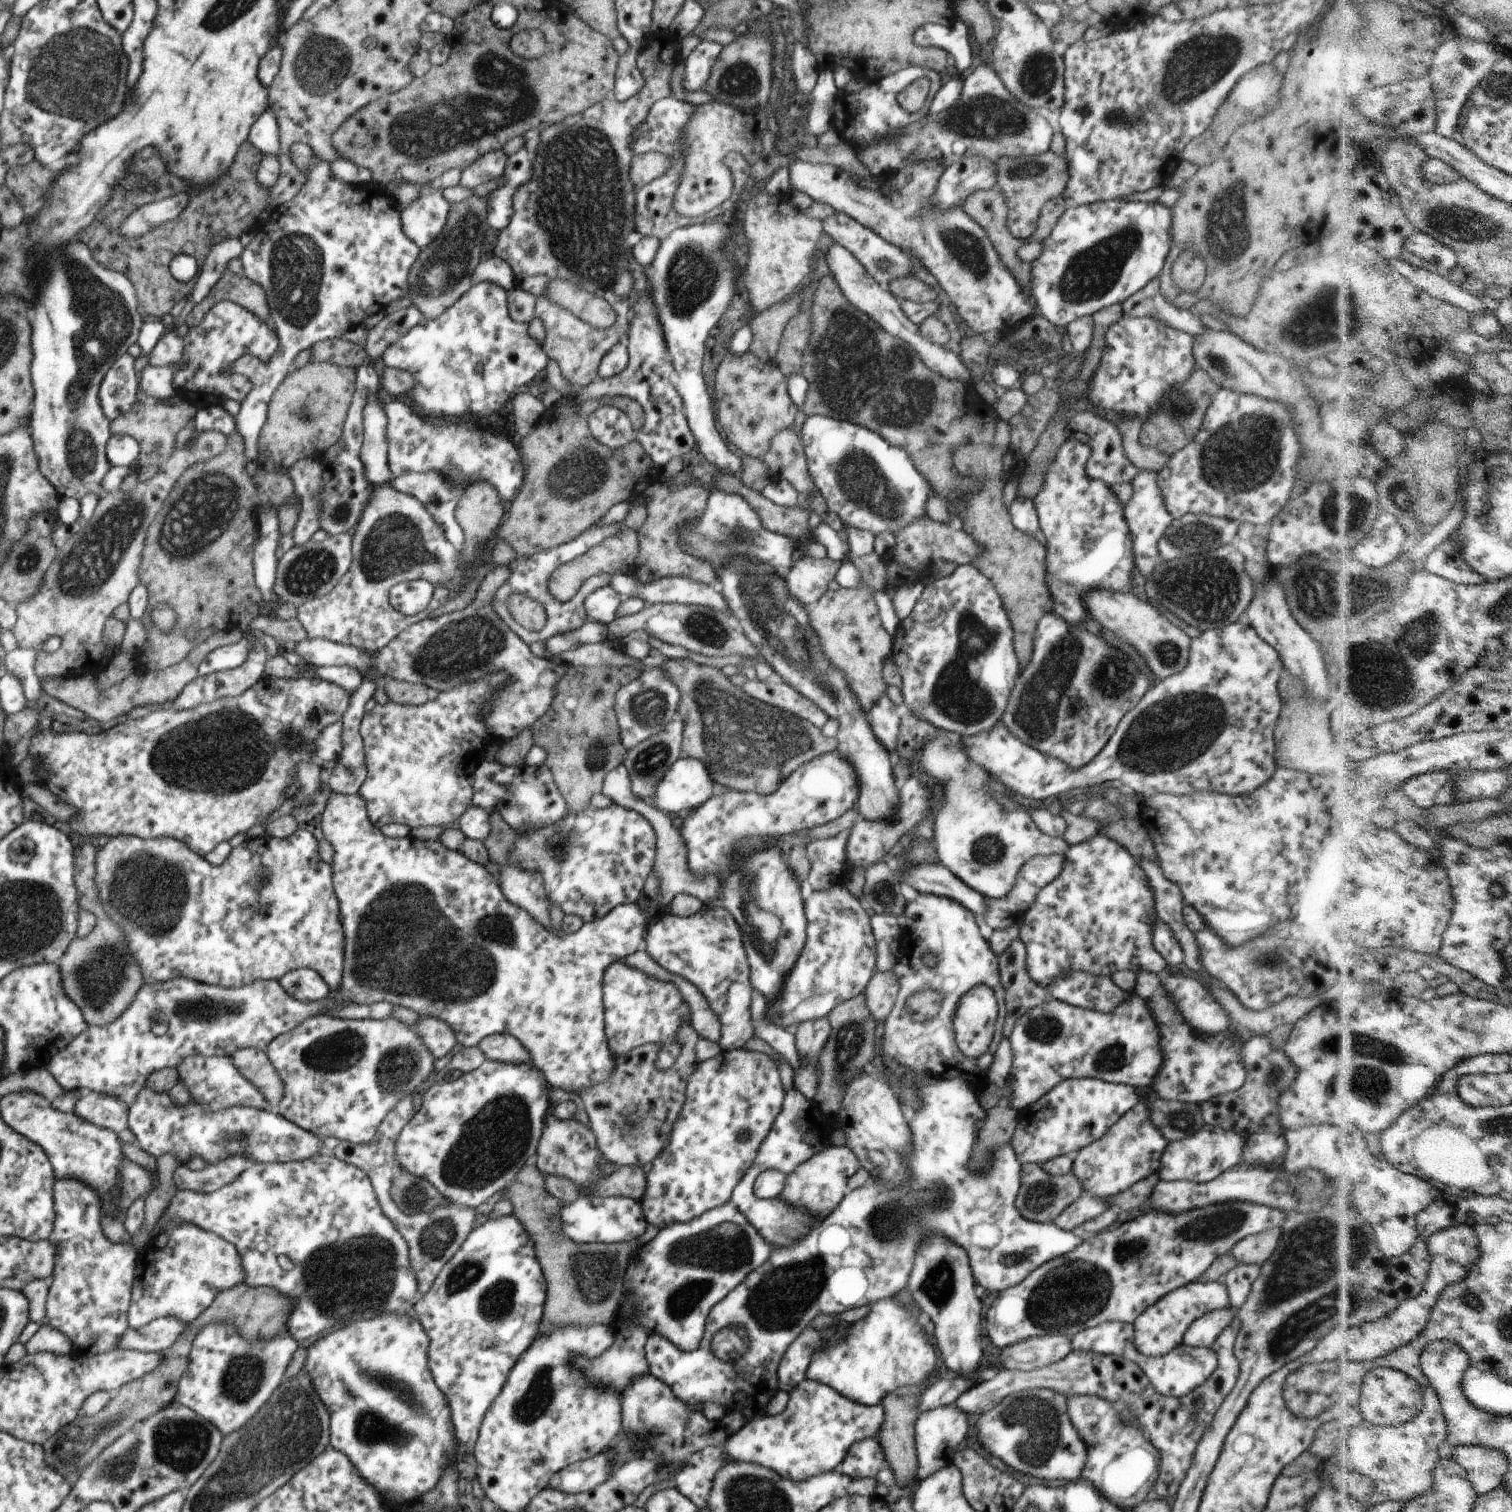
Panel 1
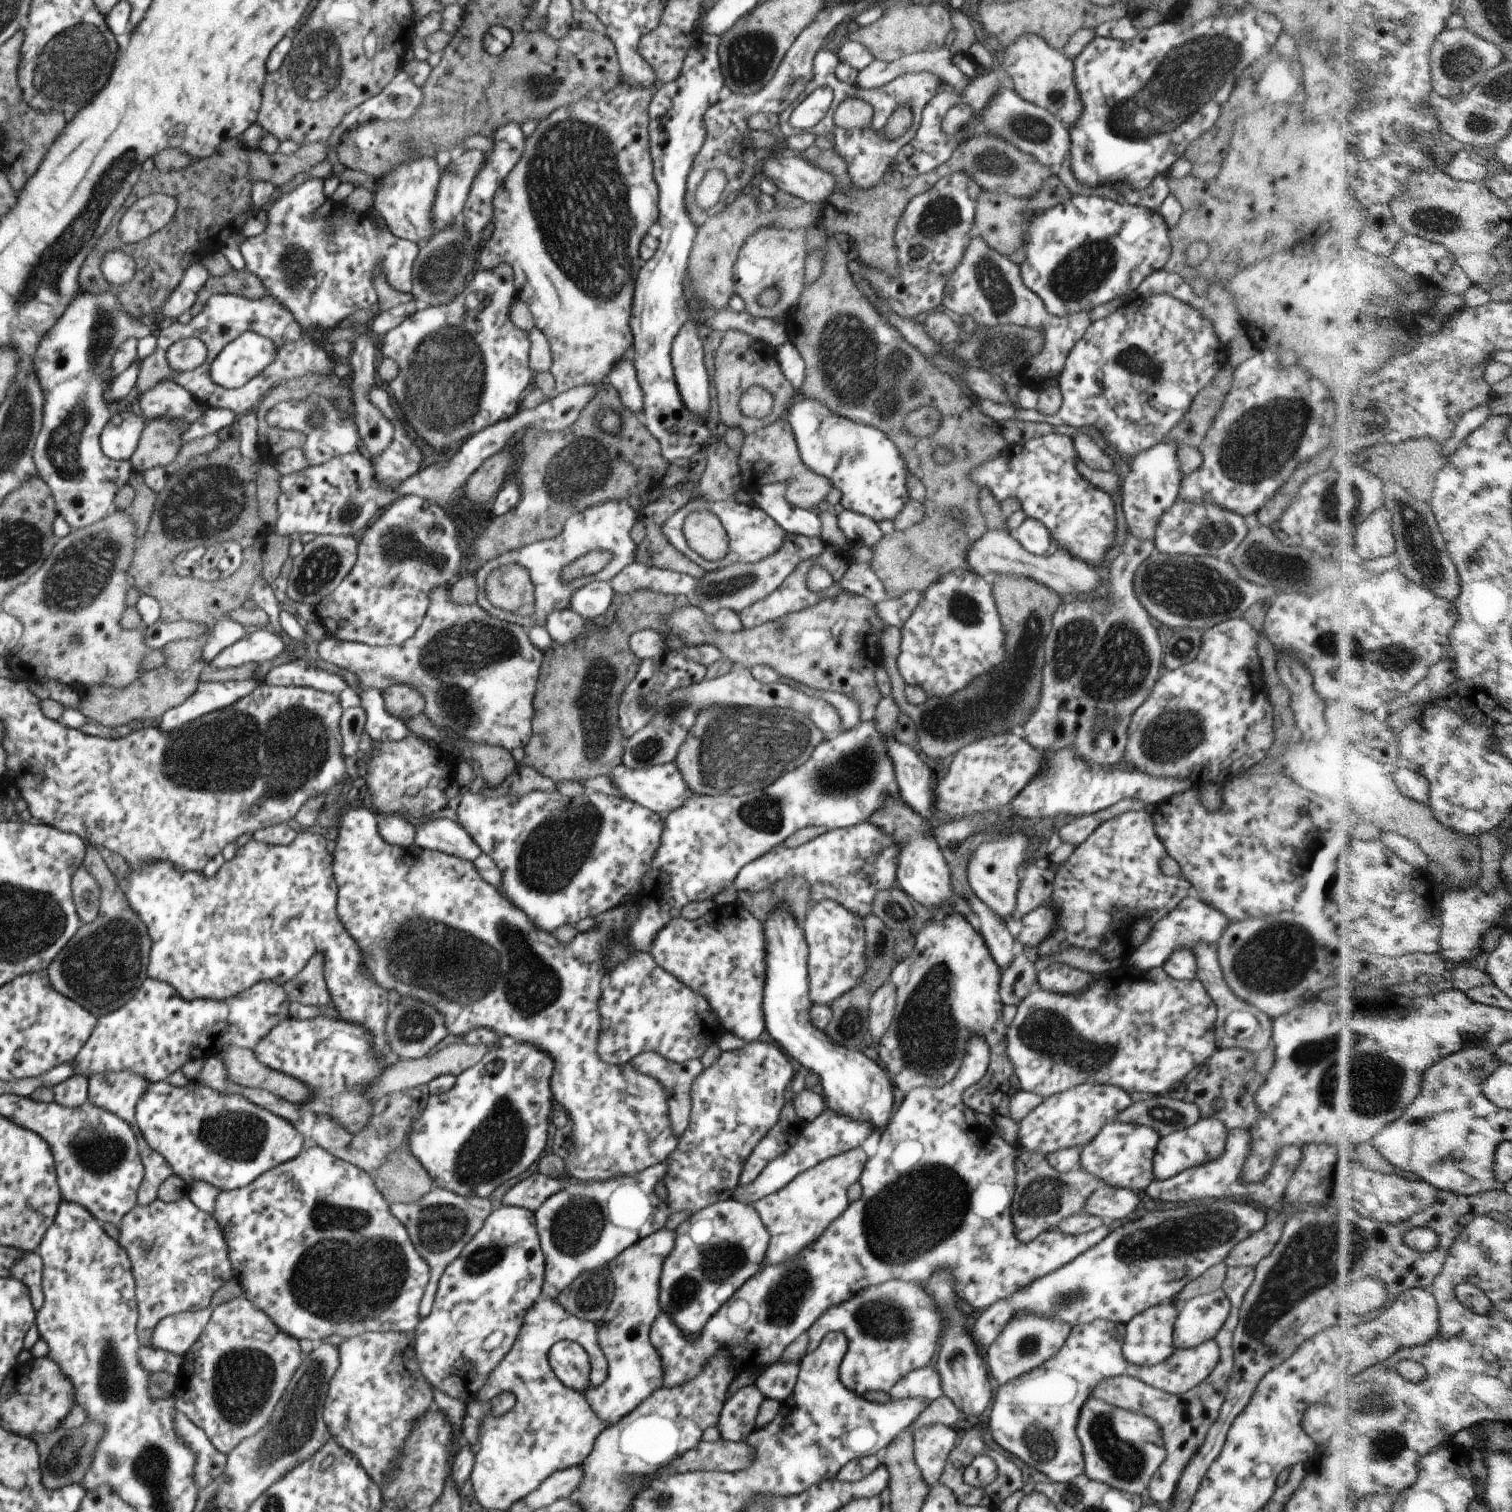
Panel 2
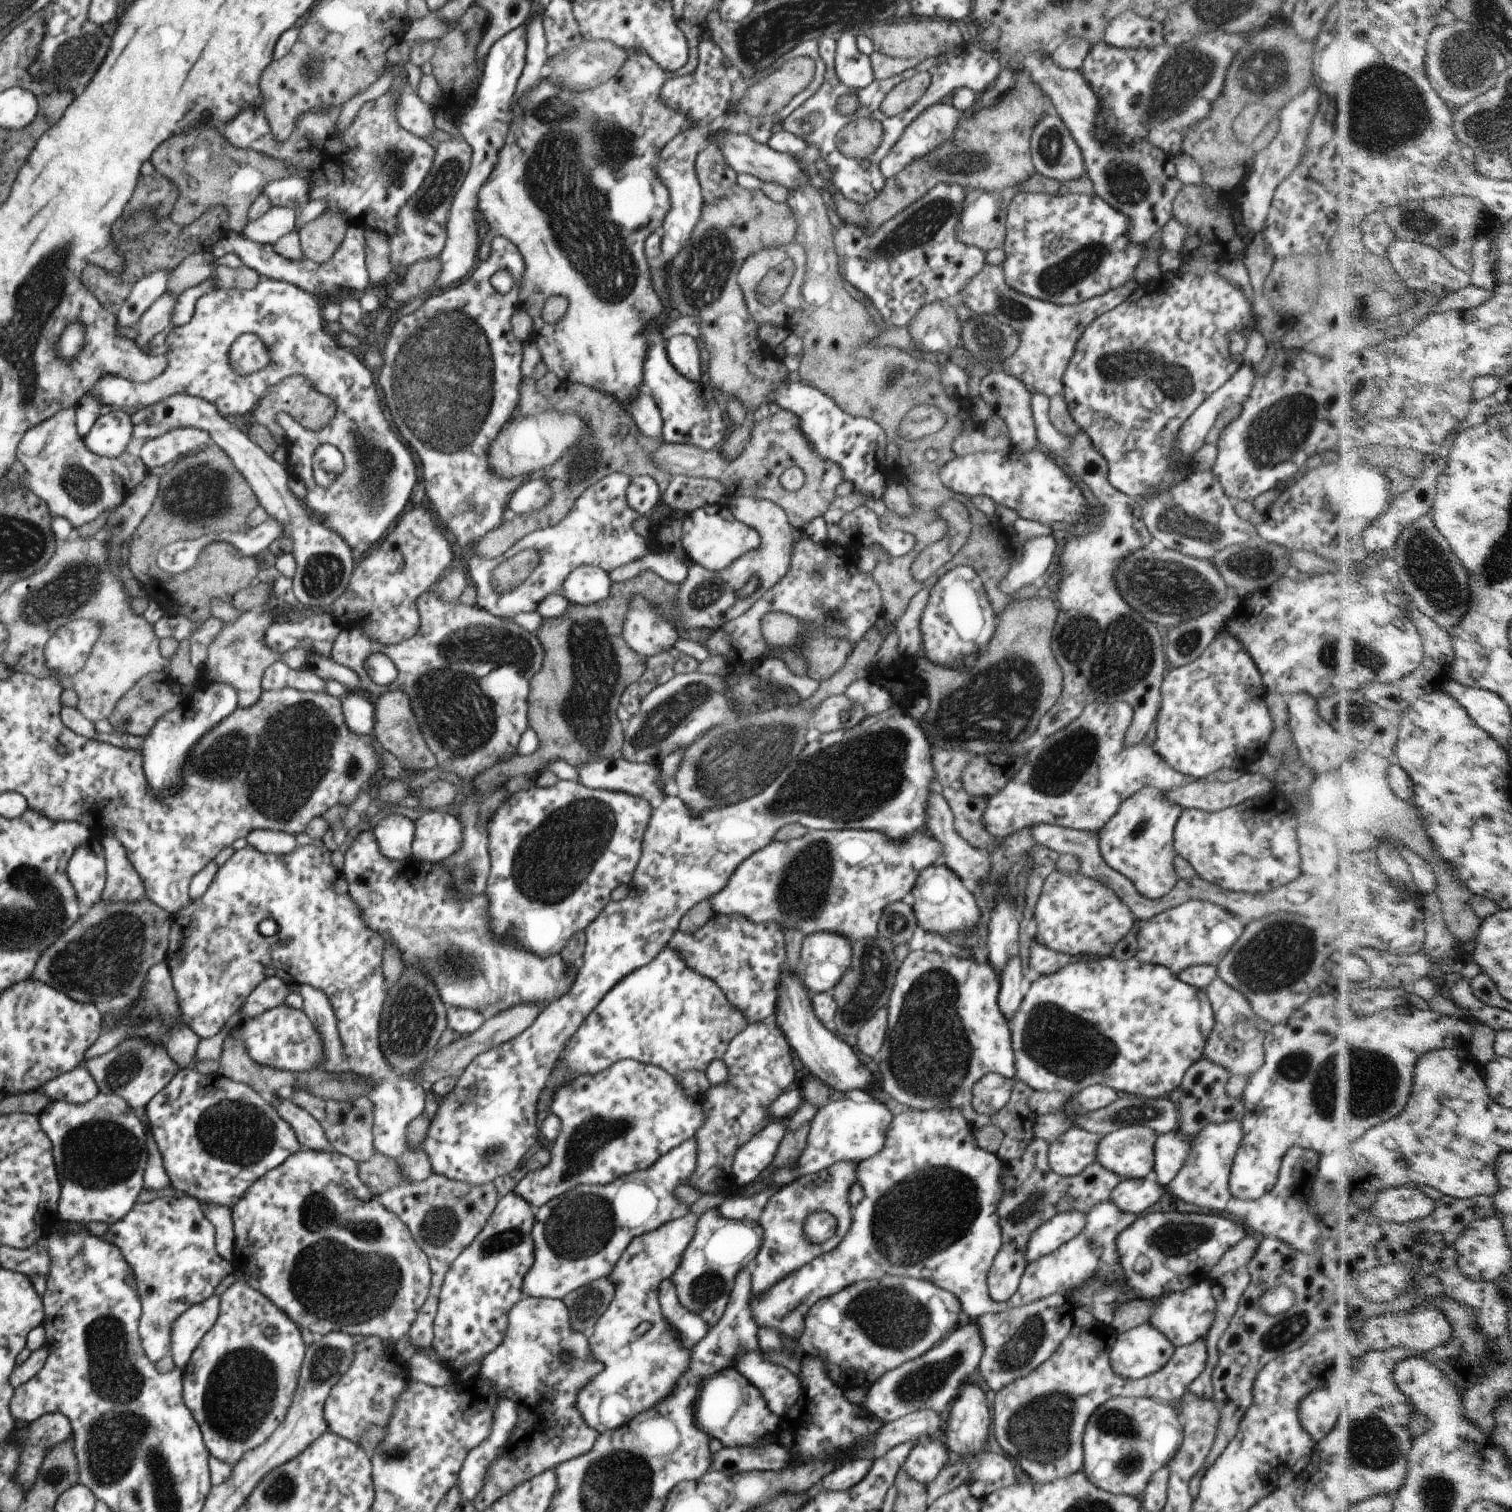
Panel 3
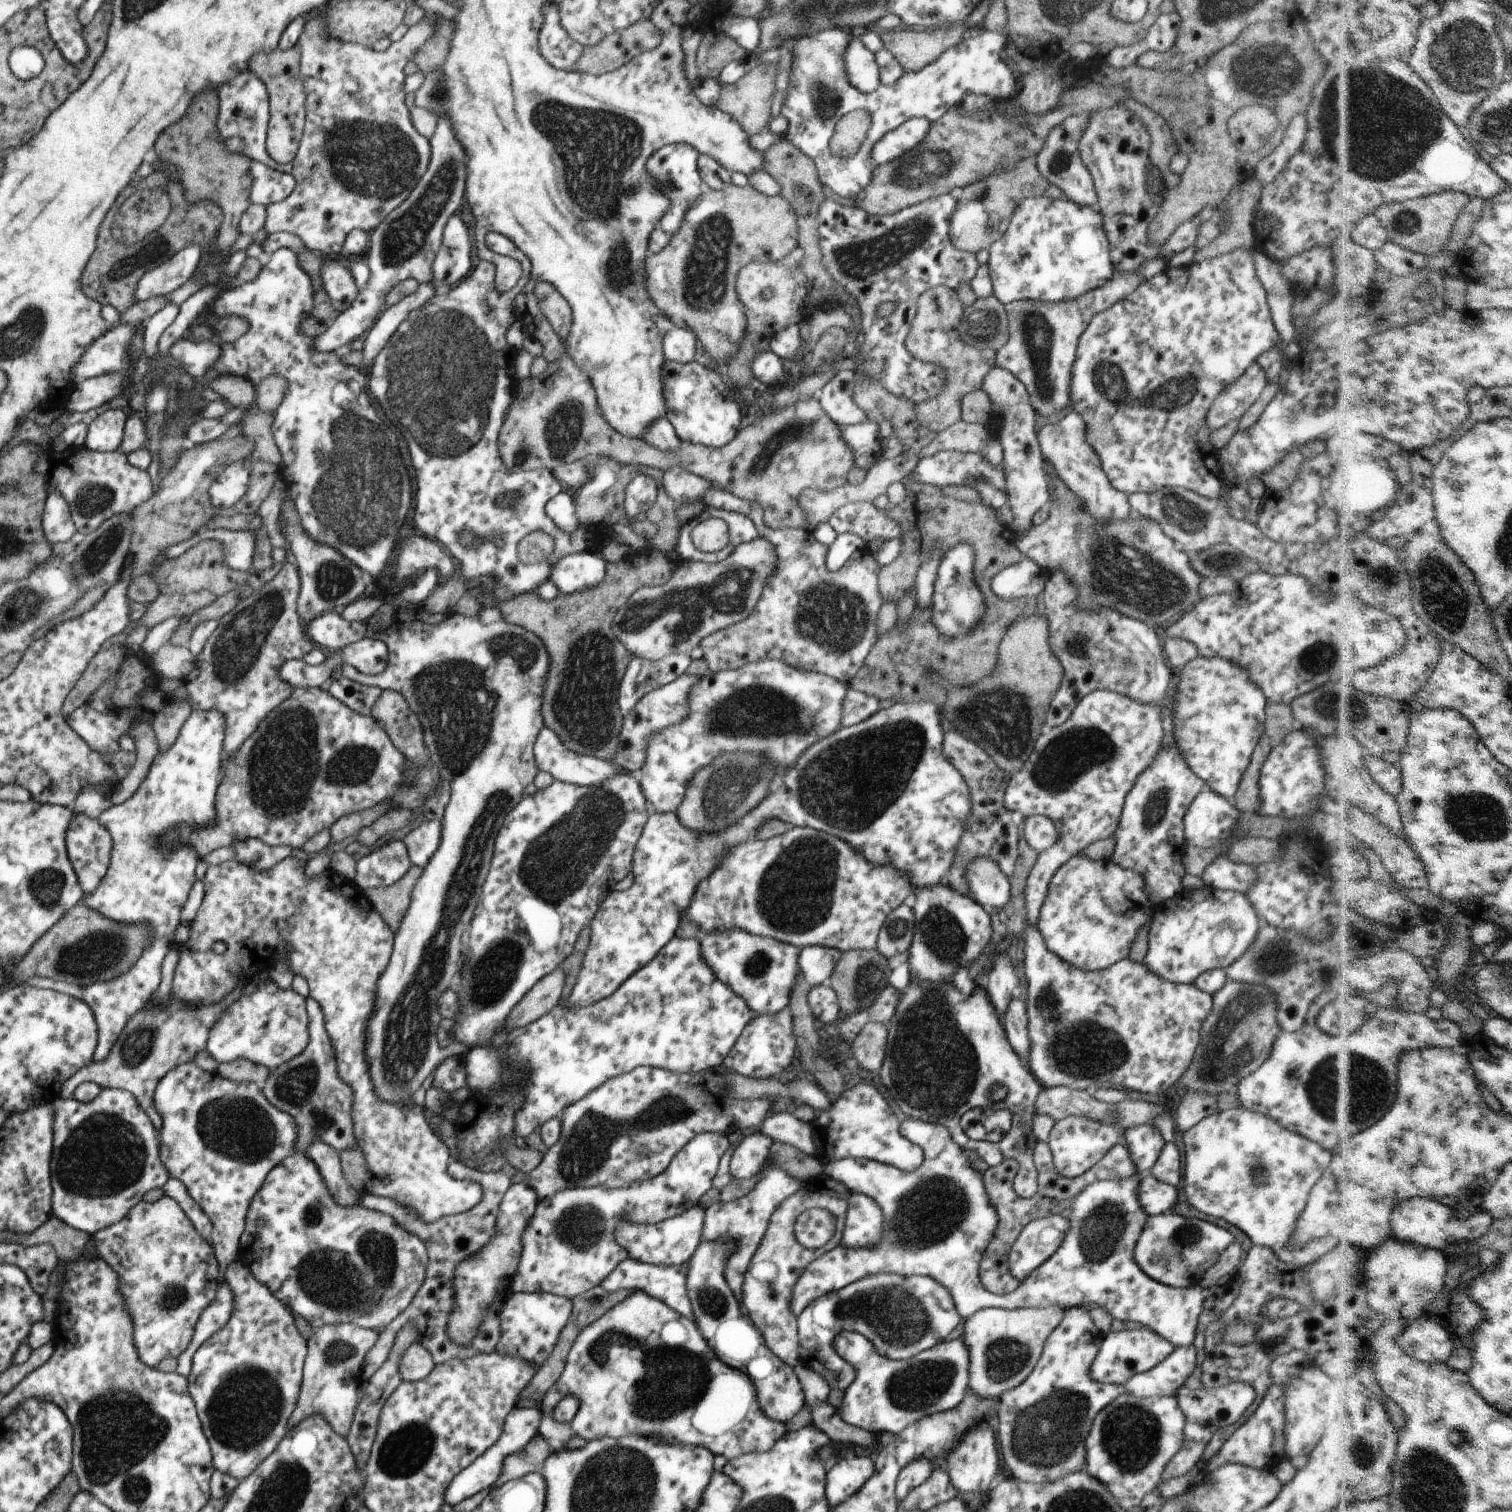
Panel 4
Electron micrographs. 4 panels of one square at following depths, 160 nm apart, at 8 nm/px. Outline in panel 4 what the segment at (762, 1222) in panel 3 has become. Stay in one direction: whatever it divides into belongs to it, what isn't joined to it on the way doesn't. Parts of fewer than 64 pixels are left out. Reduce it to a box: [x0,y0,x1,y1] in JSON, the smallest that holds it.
[741,1176,850,1367]

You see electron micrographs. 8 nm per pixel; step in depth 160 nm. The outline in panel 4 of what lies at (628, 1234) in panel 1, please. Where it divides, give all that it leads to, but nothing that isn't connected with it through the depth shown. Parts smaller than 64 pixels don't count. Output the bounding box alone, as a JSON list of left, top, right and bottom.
[508,1133,728,1299]

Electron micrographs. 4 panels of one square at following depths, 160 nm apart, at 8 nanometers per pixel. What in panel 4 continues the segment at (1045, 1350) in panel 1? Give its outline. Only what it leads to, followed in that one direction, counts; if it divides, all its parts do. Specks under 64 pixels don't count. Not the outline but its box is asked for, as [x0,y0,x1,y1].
[962,1306,1062,1399]

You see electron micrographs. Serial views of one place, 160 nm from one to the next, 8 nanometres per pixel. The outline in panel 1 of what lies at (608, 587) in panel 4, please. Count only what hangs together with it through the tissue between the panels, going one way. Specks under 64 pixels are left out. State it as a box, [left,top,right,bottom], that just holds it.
[529,666,639,813]

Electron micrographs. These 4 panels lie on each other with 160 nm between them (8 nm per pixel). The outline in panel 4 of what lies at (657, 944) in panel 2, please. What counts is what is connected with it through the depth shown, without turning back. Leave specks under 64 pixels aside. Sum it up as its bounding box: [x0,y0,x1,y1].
[697,929,799,1015]

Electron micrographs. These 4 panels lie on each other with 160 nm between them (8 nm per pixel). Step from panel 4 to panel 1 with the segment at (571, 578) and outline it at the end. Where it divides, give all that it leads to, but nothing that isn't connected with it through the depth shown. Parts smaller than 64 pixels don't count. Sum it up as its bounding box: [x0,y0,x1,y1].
[583,585,622,625]

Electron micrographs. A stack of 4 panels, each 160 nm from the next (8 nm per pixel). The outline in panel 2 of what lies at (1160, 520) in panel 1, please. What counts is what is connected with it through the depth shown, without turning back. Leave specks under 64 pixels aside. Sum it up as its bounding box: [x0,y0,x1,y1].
[1119,442,1183,542]

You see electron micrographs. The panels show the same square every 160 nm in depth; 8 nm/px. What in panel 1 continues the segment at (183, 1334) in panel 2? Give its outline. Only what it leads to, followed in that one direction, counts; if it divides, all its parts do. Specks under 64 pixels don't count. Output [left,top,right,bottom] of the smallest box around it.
[116,1317,187,1353]

